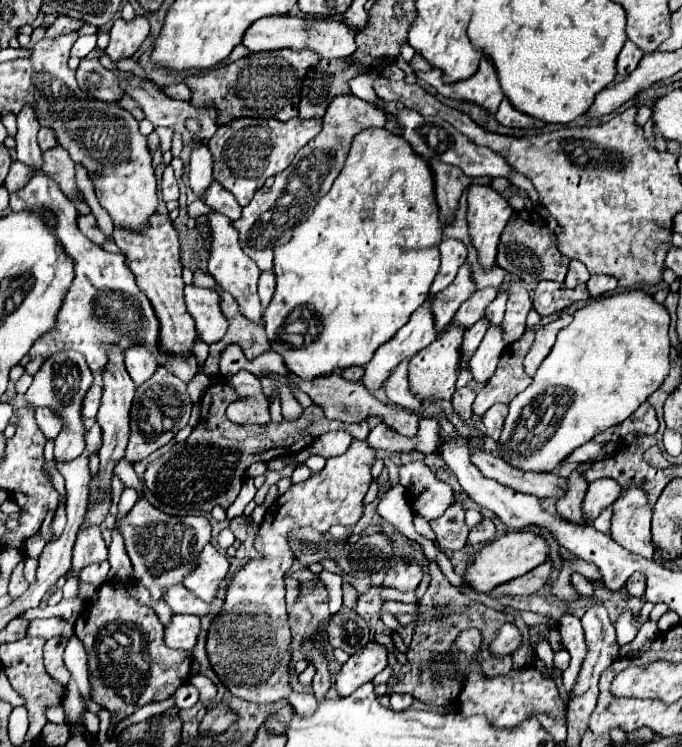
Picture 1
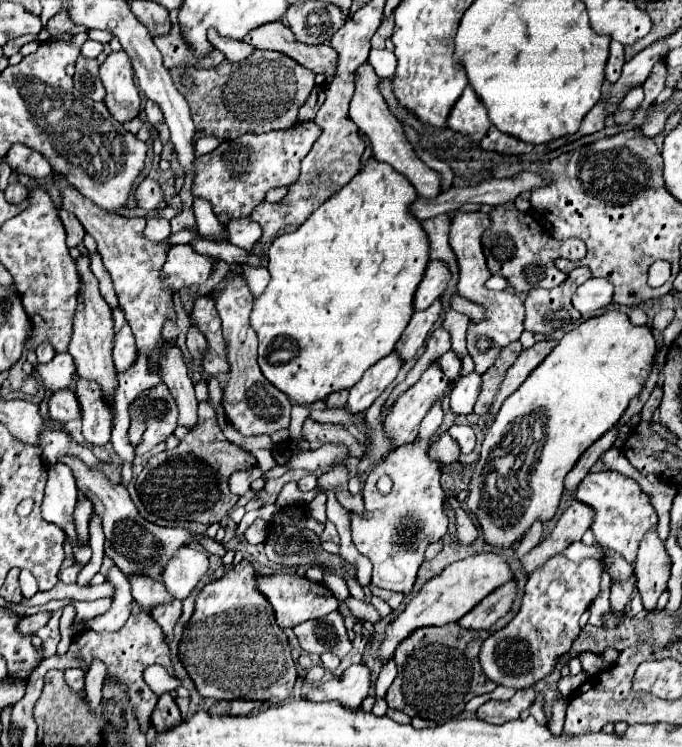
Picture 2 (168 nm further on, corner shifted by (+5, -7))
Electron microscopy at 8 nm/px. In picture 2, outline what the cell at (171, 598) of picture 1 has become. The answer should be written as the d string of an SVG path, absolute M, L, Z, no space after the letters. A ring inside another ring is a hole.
M129 577L129 581L131 581L133 599L147 609L175 601L175 597L171 597L171 593L165 589L161 581L155 581L151 577Z

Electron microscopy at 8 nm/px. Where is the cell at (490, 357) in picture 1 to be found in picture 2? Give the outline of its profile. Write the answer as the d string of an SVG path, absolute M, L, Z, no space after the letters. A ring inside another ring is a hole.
M471 371L469 375L461 377L451 391L451 409L459 415L469 415L477 401L481 383L483 379L481 379L481 373L477 371Z

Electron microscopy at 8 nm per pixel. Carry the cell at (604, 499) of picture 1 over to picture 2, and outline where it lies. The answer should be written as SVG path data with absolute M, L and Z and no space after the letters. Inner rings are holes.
M575 499L565 509L565 513L559 517L551 535L547 539L543 539L535 549L531 549L523 557L523 565L525 565L527 573L533 573L547 557L553 557L555 553L561 553L569 543L579 541L583 537L583 533L591 527L593 519L595 519L593 507Z

